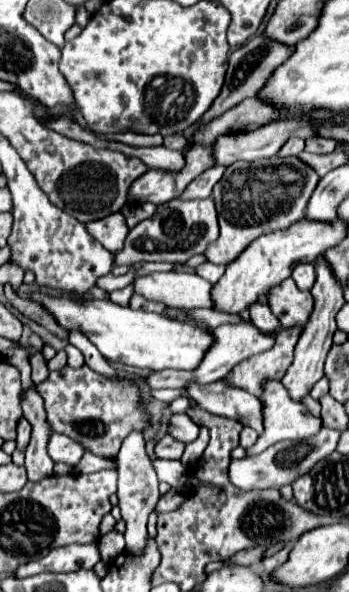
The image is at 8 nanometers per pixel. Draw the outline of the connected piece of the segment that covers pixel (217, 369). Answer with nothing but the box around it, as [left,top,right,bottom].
[146,323,274,389]

